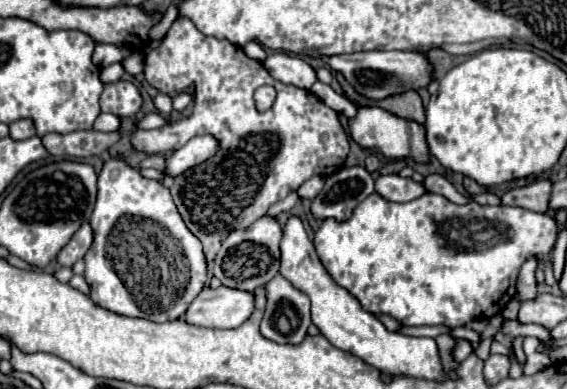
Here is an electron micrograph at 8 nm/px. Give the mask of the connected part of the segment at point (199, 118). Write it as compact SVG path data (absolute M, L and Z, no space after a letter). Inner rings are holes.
M189 19L173 21L157 51L145 55L145 77L153 81L151 85L155 89L171 97L195 85L195 111L191 117L183 117L161 129L137 131L133 137L135 149L149 155L169 153L185 145L191 139L189 135L217 137L217 155L193 167L189 173L181 173L171 185L173 201L189 231L201 239L209 263L231 231L247 229L273 203L297 191L313 175L329 177L345 165L349 139L331 107L323 105L305 89L275 81L263 63L247 57L241 47L203 35ZM161 47L177 47L177 51L167 51L167 57L161 57ZM261 85L273 85L277 89L275 103L263 113L257 111L253 99L255 89Z

